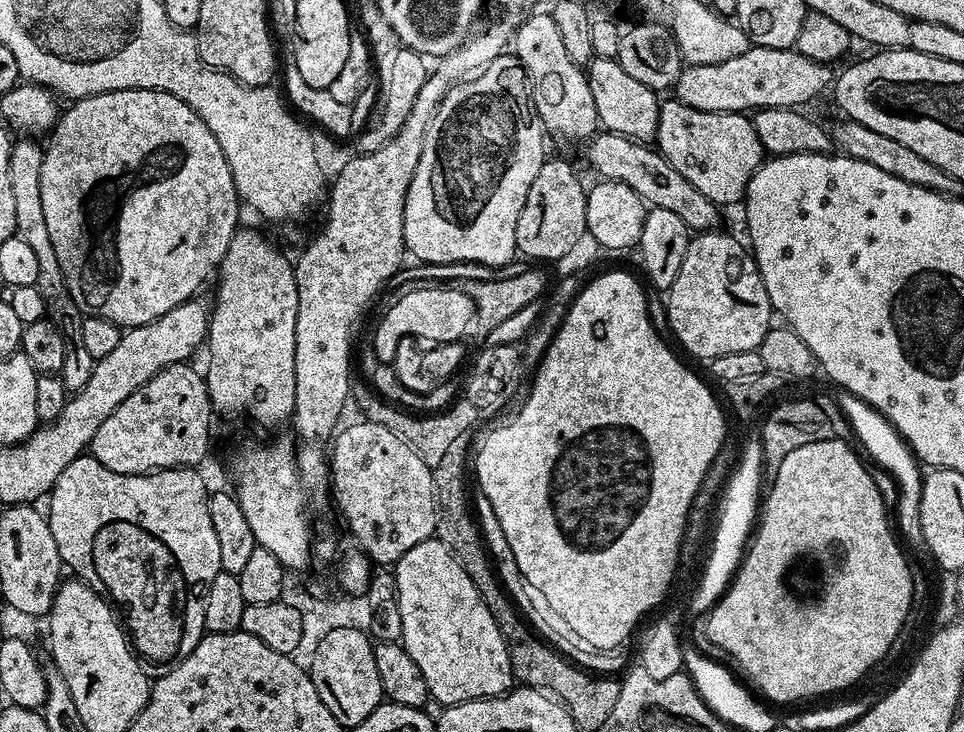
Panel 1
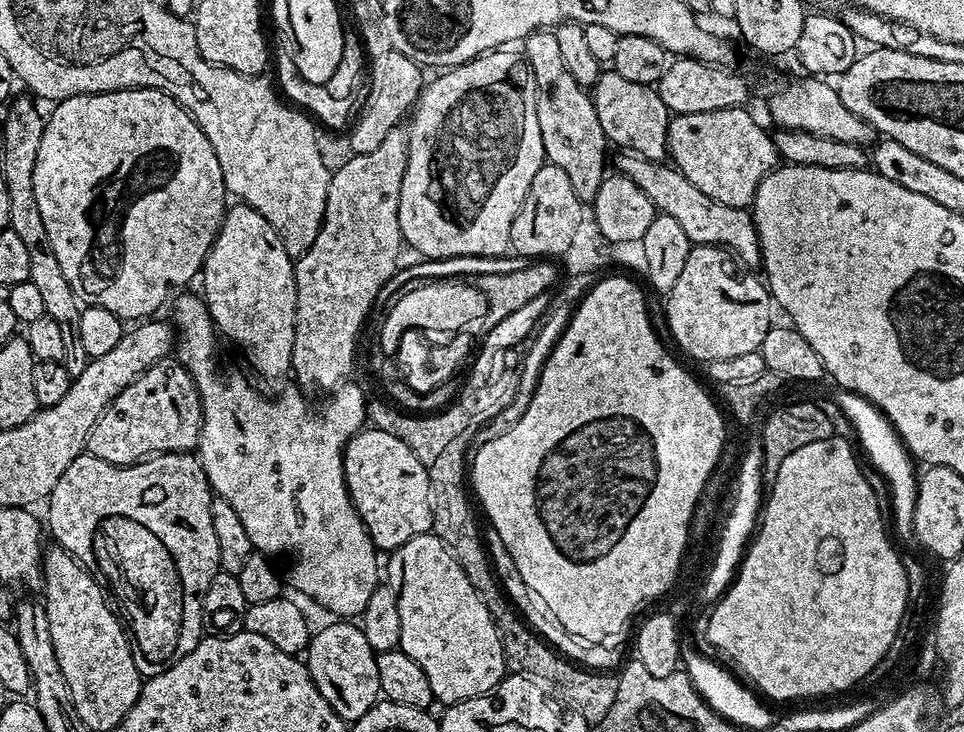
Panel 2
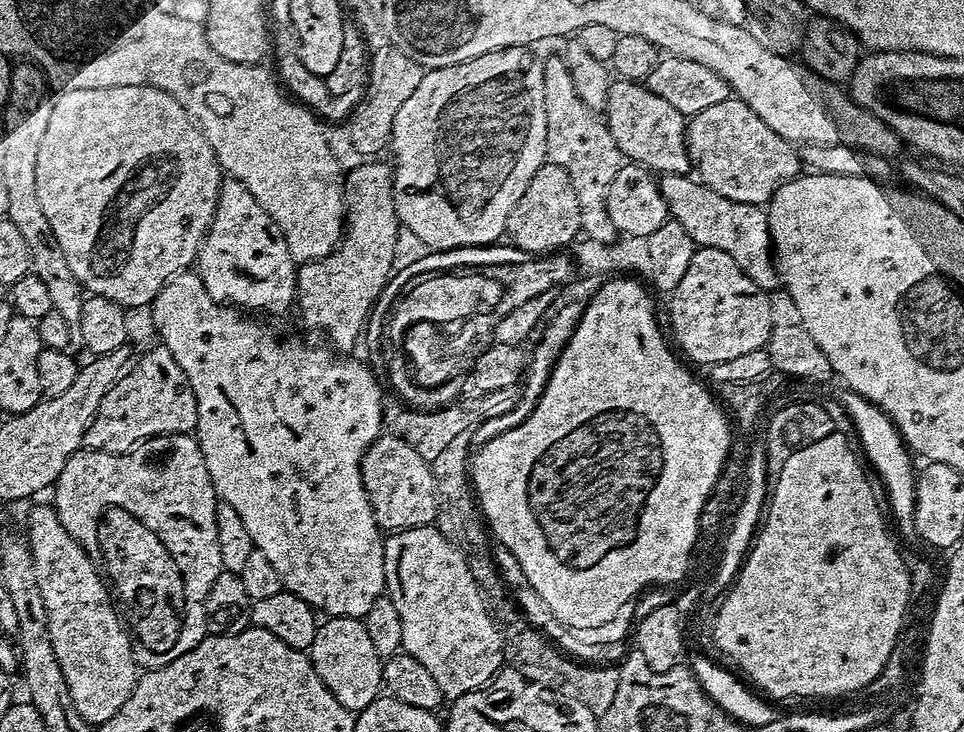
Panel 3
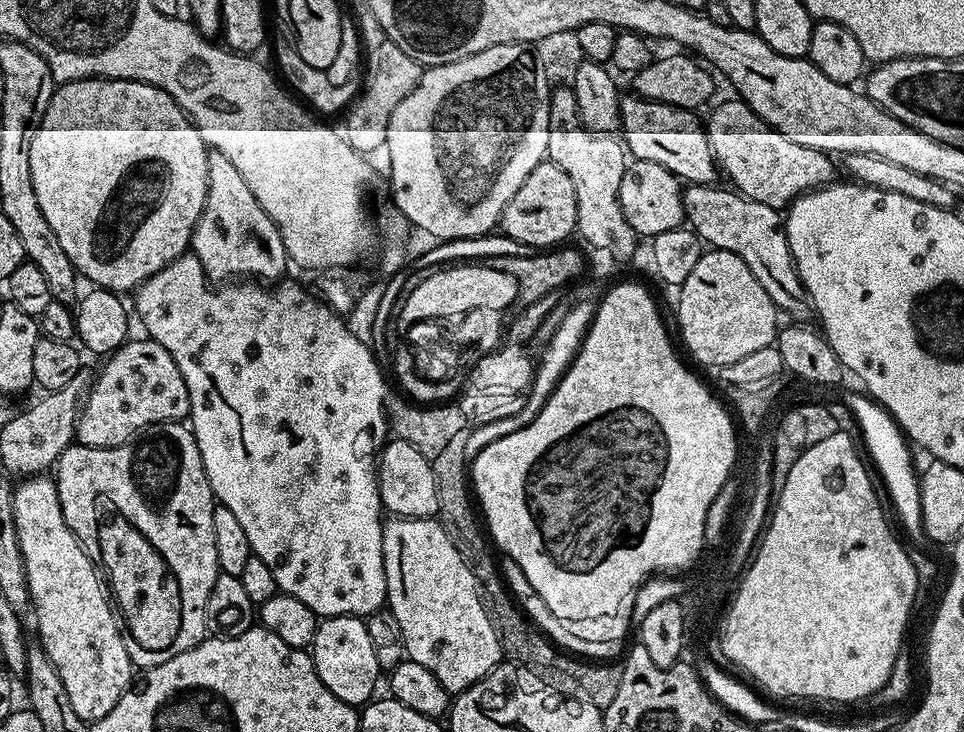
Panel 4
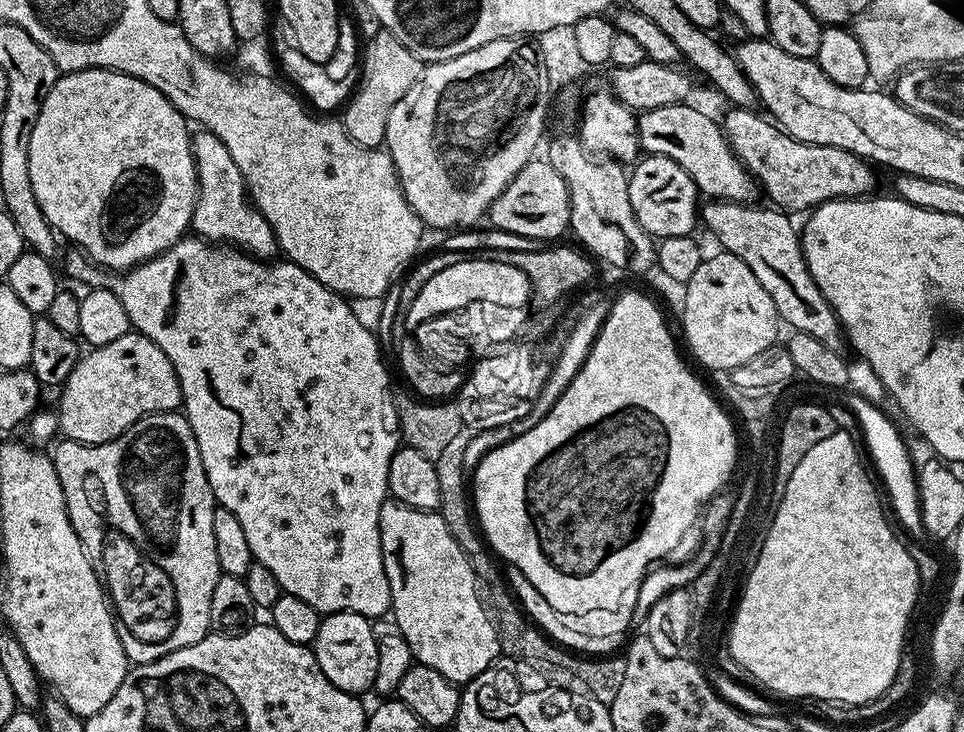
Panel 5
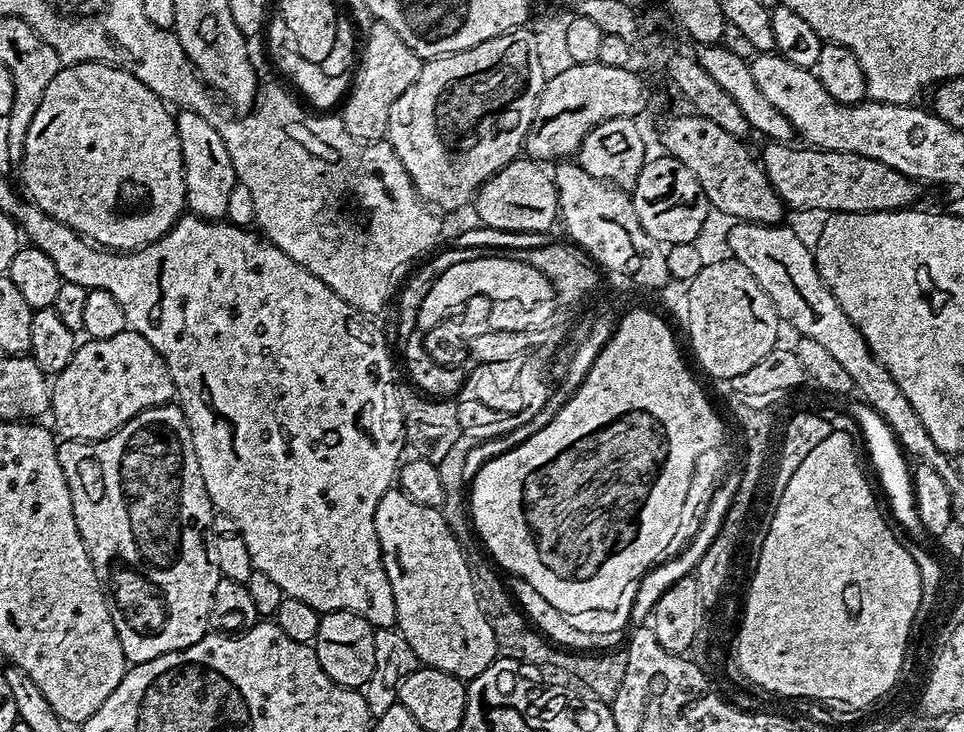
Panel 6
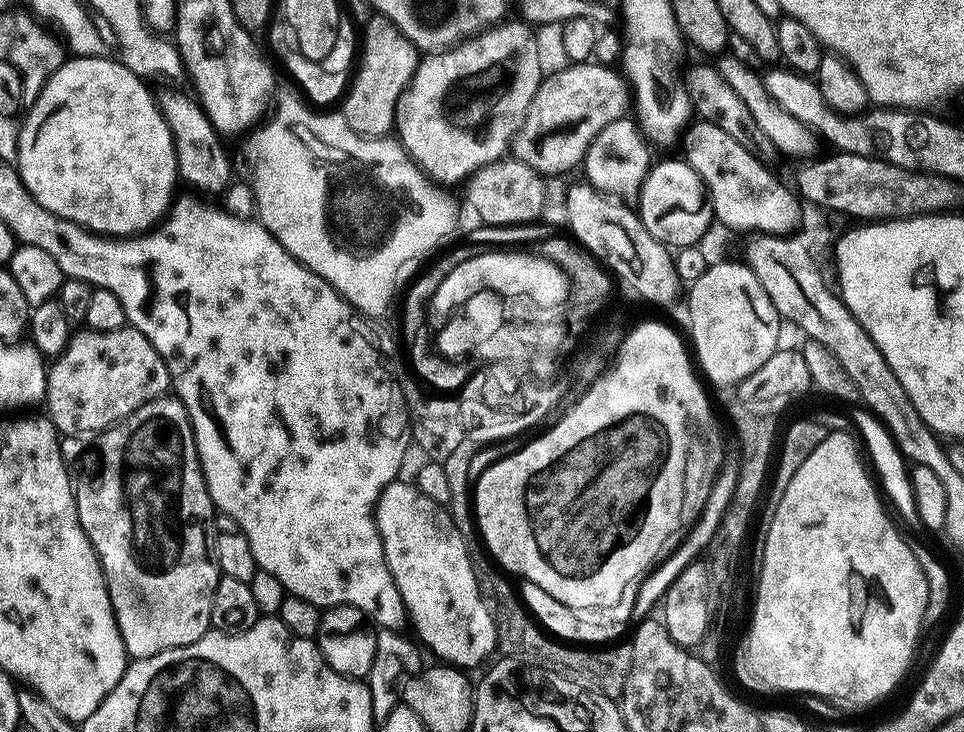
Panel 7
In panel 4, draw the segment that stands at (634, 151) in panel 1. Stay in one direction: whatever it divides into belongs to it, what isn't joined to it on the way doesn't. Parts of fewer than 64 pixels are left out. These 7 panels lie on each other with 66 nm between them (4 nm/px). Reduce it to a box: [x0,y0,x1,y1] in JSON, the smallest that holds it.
[683,185,810,316]

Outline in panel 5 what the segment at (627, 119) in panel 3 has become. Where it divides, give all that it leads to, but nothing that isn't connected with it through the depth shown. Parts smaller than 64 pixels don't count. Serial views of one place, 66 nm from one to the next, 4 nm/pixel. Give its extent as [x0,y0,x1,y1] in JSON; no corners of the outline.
[639,102,758,205]

